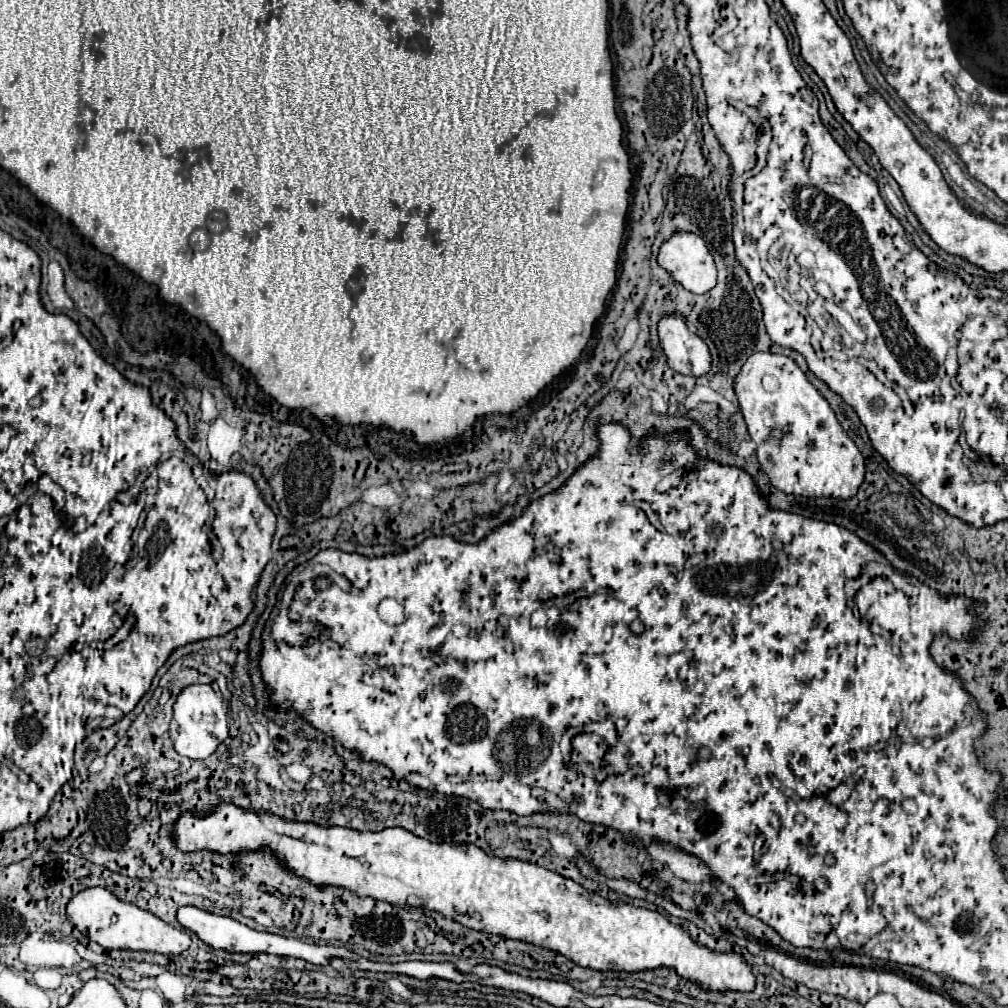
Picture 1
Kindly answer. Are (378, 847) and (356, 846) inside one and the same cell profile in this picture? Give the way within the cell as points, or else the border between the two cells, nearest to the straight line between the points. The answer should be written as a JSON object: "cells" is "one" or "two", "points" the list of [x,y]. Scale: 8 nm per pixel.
{"cells":"one","points":[[367,846]]}

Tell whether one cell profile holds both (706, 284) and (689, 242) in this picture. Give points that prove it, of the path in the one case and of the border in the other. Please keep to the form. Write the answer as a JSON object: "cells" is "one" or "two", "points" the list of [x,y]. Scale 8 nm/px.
{"cells":"one","points":[[699,270]]}

